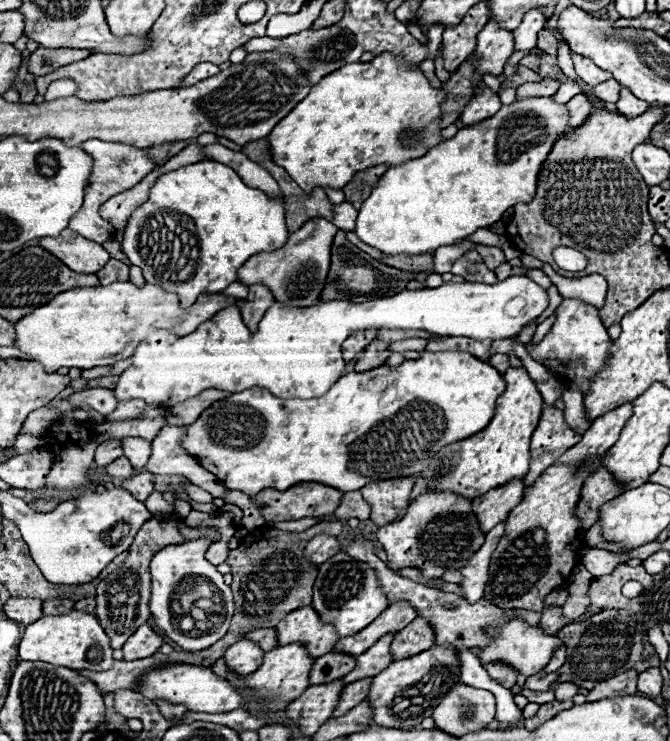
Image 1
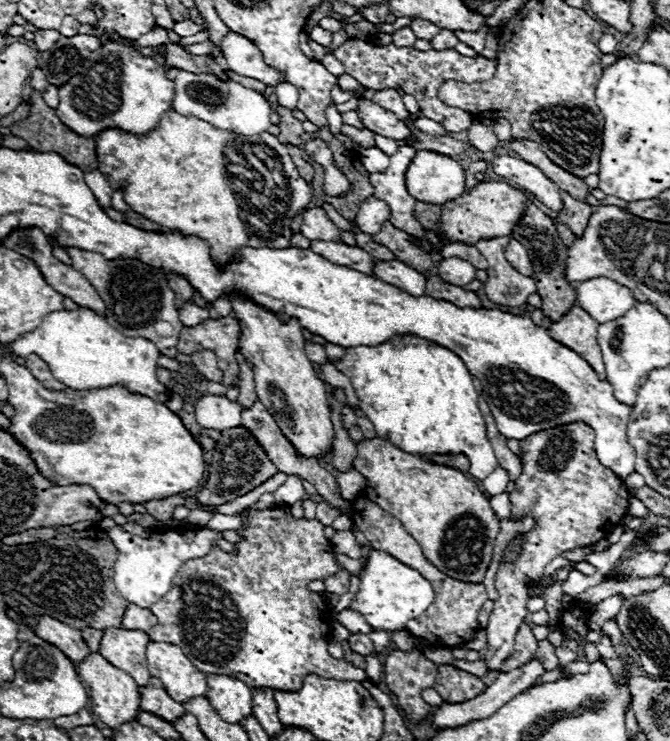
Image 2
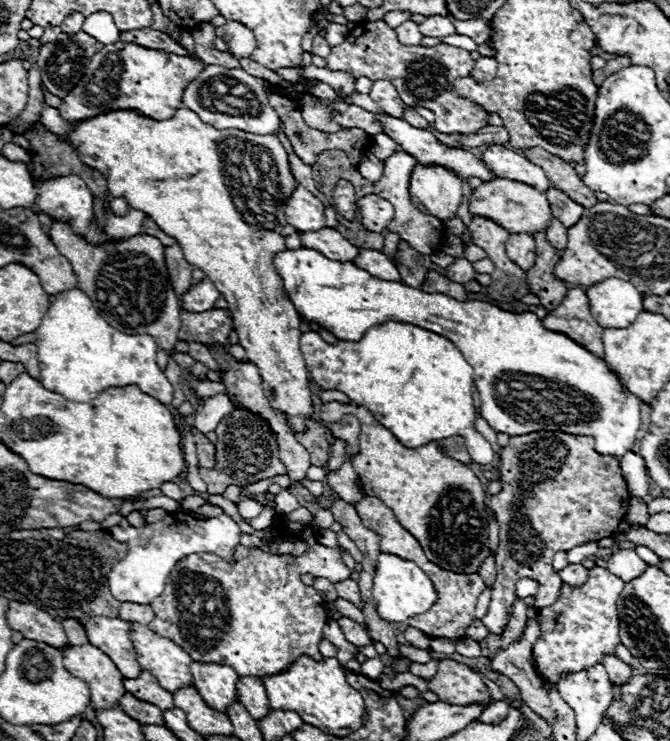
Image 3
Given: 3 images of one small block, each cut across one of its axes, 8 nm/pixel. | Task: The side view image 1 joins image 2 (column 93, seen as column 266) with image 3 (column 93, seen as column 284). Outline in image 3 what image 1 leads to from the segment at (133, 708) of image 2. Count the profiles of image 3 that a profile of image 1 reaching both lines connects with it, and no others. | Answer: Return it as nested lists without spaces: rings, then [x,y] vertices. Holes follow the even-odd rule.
[[[84,644],[84,646],[66,646],[66,648],[60,648],[60,652],[64,658],[66,670],[70,670],[70,674],[76,674],[76,678],[84,678],[84,682],[88,682],[90,702],[94,708],[96,706],[118,706],[118,700],[124,694],[124,686],[120,686],[122,674],[116,670],[114,662],[100,648],[92,644]]]

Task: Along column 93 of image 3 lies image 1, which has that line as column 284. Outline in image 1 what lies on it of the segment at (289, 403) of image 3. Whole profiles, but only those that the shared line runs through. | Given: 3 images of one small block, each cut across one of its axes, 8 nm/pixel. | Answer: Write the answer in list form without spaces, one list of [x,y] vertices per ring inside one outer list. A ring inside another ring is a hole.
[[[384,52],[372,62],[354,62],[324,76],[316,86],[312,86],[310,94],[292,110],[292,114],[282,118],[270,132],[268,140],[276,164],[284,166],[306,192],[314,186],[344,188],[356,170],[366,170],[376,164],[400,166],[408,160],[424,156],[430,148],[444,142],[440,128],[440,106],[446,98],[444,88],[434,88],[420,68],[410,68],[402,62],[402,56]]]

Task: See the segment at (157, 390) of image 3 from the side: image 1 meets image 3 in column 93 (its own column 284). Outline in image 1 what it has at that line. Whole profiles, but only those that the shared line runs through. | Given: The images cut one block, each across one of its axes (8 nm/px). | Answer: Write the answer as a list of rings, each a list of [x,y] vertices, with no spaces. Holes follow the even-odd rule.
[[[508,276],[496,284],[476,284],[476,282],[444,282],[438,288],[422,288],[422,290],[402,290],[400,294],[376,298],[368,302],[348,302],[348,300],[330,300],[318,302],[314,306],[284,306],[274,302],[266,314],[262,316],[258,330],[250,332],[244,326],[238,306],[230,306],[220,310],[212,320],[204,322],[198,330],[186,336],[176,336],[170,330],[156,330],[140,346],[136,348],[134,356],[130,358],[132,364],[120,374],[120,380],[114,388],[118,402],[128,400],[144,400],[146,404],[172,408],[176,402],[186,402],[196,394],[218,388],[240,392],[252,386],[260,386],[276,394],[278,398],[316,398],[326,394],[330,386],[342,376],[346,362],[343,359],[342,344],[348,336],[356,334],[358,330],[426,330],[436,336],[468,336],[476,340],[504,340],[518,334],[530,320],[538,318],[544,308],[548,306],[548,294],[528,276]]]

